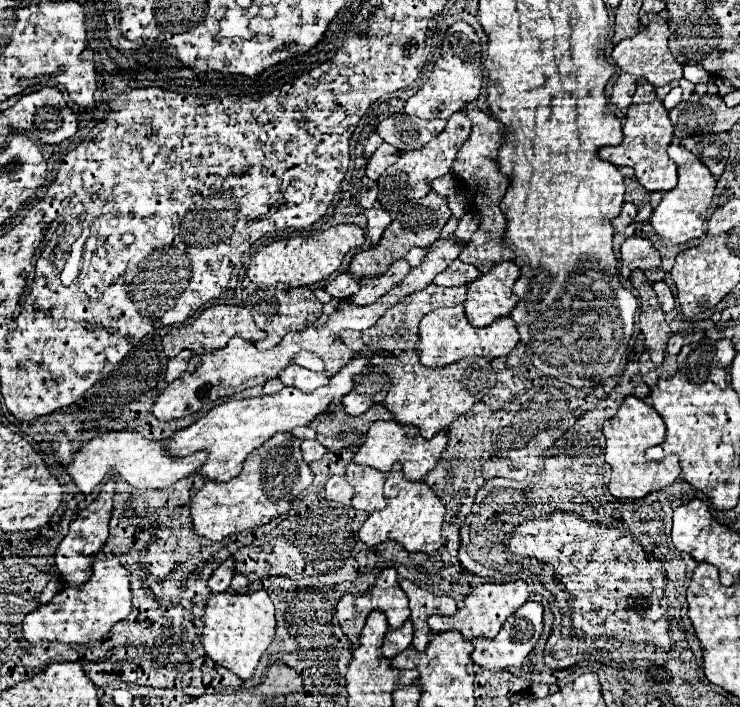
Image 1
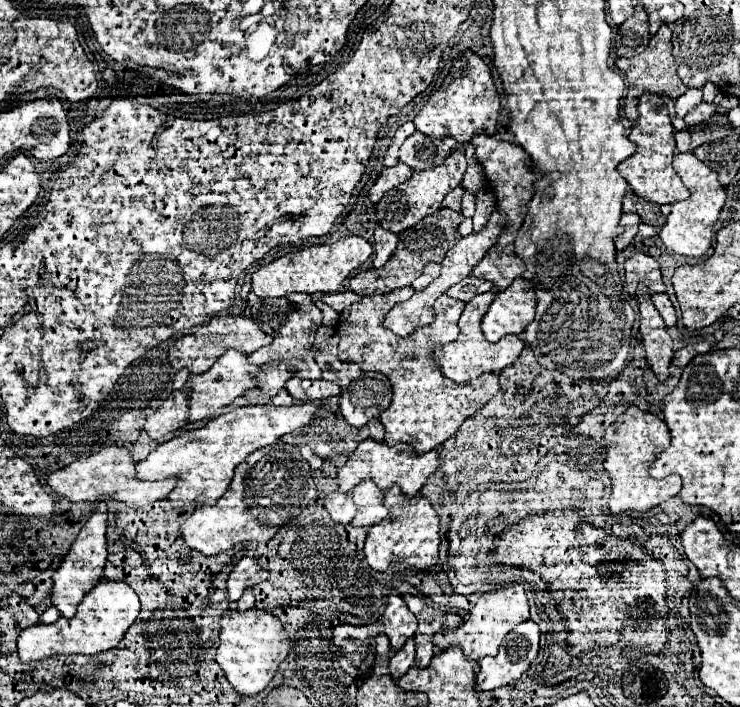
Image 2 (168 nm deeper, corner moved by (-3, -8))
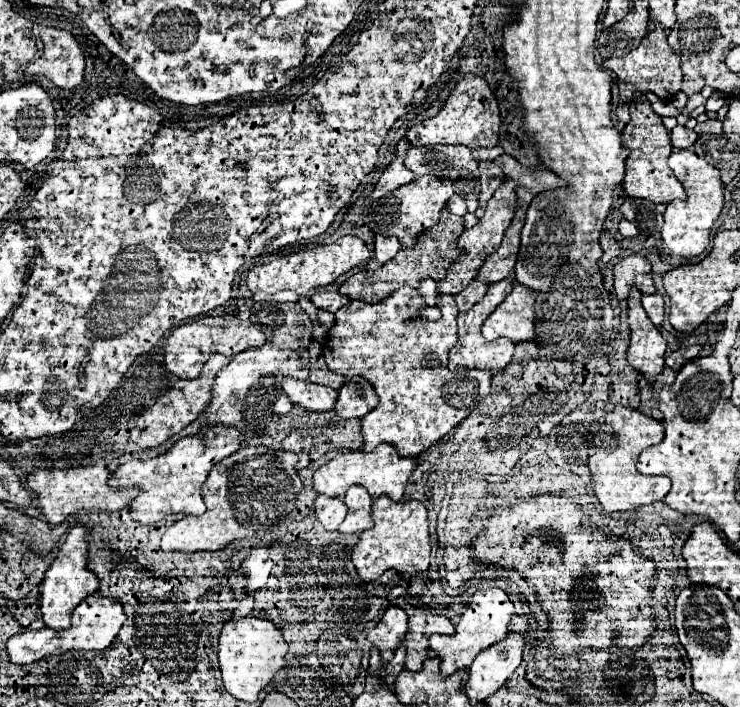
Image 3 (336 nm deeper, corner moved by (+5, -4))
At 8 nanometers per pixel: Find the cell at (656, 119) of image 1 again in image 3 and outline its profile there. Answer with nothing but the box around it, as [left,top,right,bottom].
[622,94,686,204]

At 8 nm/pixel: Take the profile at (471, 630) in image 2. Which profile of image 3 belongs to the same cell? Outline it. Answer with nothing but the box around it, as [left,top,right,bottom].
[430,588,514,676]

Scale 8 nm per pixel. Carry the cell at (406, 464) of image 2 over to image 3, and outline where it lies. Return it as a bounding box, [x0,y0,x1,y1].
[314,444,416,502]

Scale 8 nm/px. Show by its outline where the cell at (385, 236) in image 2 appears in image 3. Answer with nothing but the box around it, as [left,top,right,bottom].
[366,236,400,270]

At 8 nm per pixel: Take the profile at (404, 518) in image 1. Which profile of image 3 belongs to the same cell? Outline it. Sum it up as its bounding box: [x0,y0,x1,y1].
[352,496,430,582]

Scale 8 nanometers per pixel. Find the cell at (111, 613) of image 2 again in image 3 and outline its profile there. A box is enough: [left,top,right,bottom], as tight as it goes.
[6,592,126,664]

